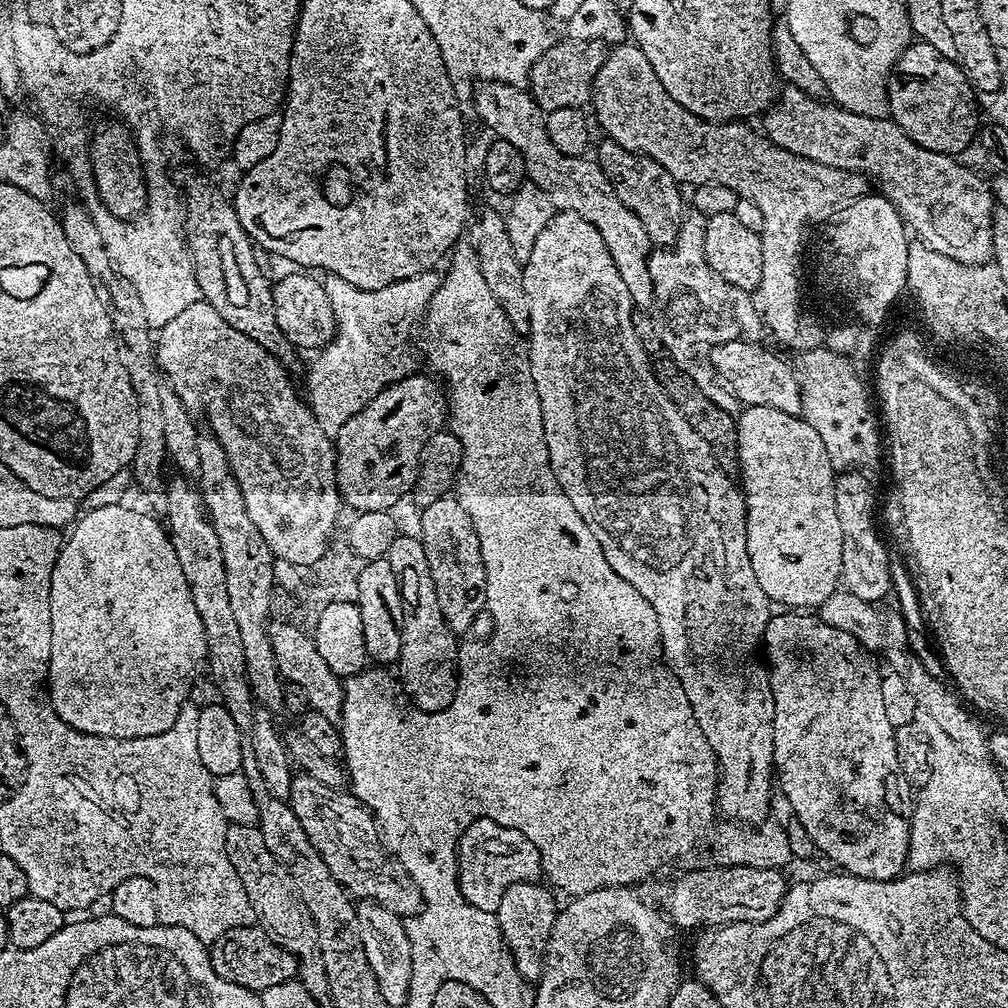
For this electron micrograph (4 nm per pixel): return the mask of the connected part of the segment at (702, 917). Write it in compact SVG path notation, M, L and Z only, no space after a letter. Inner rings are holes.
M723 864L684 872L668 888L663 911L677 929L716 928L720 924L765 920L780 909L789 881L784 881L780 868L759 868L741 864Z

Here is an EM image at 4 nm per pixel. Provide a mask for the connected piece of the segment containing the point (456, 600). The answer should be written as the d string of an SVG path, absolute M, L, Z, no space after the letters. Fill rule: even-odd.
M449 494L419 509L420 532L418 538L426 550L426 562L430 566L430 578L434 578L434 590L438 590L438 606L442 606L442 618L457 634L468 632L472 623L485 611L486 566L482 562L482 550L478 534L470 522L470 514L462 510L455 495Z

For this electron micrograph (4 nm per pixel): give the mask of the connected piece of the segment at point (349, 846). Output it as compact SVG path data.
M296 774L292 777L290 803L298 822L302 822L302 830L306 830L306 838L310 838L314 850L318 850L318 854L322 854L322 862L326 862L326 866L330 866L330 874L334 874L334 878L347 890L349 896L360 902L386 906L386 910L390 910L401 918L411 918L419 913L422 901L418 886L414 886L411 876L388 851L375 816L361 805L351 791L340 786L326 785L323 779L318 777Z

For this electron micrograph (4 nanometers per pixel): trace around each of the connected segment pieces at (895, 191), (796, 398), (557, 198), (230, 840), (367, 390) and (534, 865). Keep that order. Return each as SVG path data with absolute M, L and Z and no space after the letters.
M791 86L784 90L784 97L779 97L762 116L763 135L773 144L802 158L822 162L822 166L858 172L869 178L881 176L888 183L888 199L919 243L946 254L946 258L974 264L992 260L994 197L991 187L986 180L984 184L978 173L959 164L955 155L918 146L891 118L862 116L835 103L813 99Z
M731 340L722 346L714 346L710 357L712 368L721 380L723 387L731 392L741 405L770 406L791 416L800 416L802 398L799 377L772 351L762 347L761 343Z
M510 84L489 85L486 91L488 97L480 104L480 116L493 132L491 135L510 142L514 150L518 150L527 179L542 189L557 210L590 222L594 230L602 234L602 242L606 242L606 250L610 250L610 258L614 258L614 266L618 266L618 274L622 274L622 283L630 290L633 305L637 309L651 309L654 282L650 282L648 269L650 241L646 226L642 226L622 198L614 194L614 186L610 186L599 163L584 156L562 154L562 150L550 142L550 134L546 134L545 113L527 91Z
M229 824L226 830L226 854L230 858L230 866L234 866L234 870L238 874L238 878L242 878L242 886L246 886L246 894L252 903L252 911L258 917L259 923L278 941L281 948L287 952L291 952L296 957L298 968L298 979L312 999L320 1002L328 996L328 979L326 978L326 970L322 962L322 954L320 953L320 943L318 942L318 930L314 926L314 918L310 918L310 910L306 910L306 902L302 902L302 894L298 894L298 890L292 881L290 875L283 866L278 862L278 858L274 858L274 854L266 848L266 838L262 838L259 827L256 824Z
M435 271L423 272L420 276L406 278L390 286L382 286L382 290L362 290L358 286L350 286L337 276L325 275L322 283L330 298L330 306L336 315L338 331L330 344L324 345L315 353L316 361L308 372L308 392L312 395L310 407L316 415L316 421L322 426L326 435L335 437L358 410L362 410L381 390L388 388L413 371L412 348L414 337L421 327L424 311L432 295L438 290L441 277Z
M482 819L476 820L460 835L460 845L456 848L456 880L469 909L480 914L494 914L510 885L518 880L536 882L541 876L538 850L518 830Z

